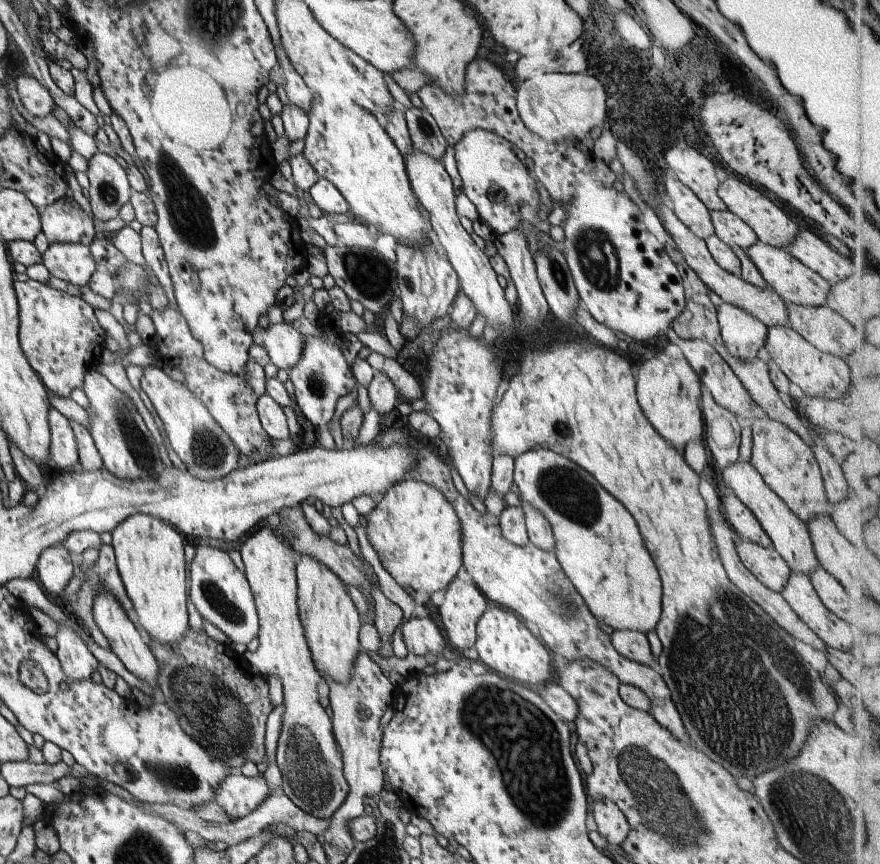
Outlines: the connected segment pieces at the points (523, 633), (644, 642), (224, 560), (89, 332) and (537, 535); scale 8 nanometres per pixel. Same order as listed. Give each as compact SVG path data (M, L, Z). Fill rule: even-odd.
M491 604L484 614L480 615L475 629L477 634L475 647L480 660L488 668L532 688L552 680L556 670L552 668L553 657L550 650L514 611Z
M615 630L611 635L611 641L614 648L628 660L648 666L654 662L650 643L641 632Z
M199 546L190 564L190 600L203 620L220 628L232 643L248 644L259 636L259 616L249 582L230 555L212 546Z
M32 279L26 282L17 280L14 287L20 303L20 344L28 362L48 391L55 392L58 396L70 397L74 388L81 388L84 375L101 363L100 357L106 349L106 332L100 327L92 306L82 297L70 295Z
M522 501L529 542L548 552L555 550L555 536L549 520L533 504Z

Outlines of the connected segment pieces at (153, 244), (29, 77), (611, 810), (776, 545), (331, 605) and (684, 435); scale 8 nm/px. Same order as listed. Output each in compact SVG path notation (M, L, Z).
M142 227L139 233L141 234L141 247L145 262L150 265L155 276L159 279L160 286L165 290L169 302L168 307L176 310L176 312L180 312L174 294L171 276L169 275L167 260L165 259L165 254L163 253L156 229L152 227Z
M30 71L16 78L15 93L34 116L44 117L56 107L50 91Z
M609 799L594 802L592 816L597 831L606 838L612 848L622 846L631 829L625 814Z
M738 461L722 472L727 491L733 492L753 512L772 541L773 548L785 560L791 572L810 576L819 565L816 558L809 526L796 516L790 507L764 482L751 462Z
M310 555L298 556L296 574L300 620L316 670L324 678L328 675L338 682L348 682L360 652L359 630L362 622L347 586L324 563Z
M656 350L656 357L641 363L636 376L635 389L639 405L649 423L674 448L682 452L691 440L702 440L705 422L701 410L701 380L686 359L666 356Z

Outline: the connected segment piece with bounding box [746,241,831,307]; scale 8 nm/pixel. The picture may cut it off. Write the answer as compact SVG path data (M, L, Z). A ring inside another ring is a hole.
M758 241L747 248L746 253L768 286L776 291L786 304L794 303L809 307L821 307L827 304L827 296L831 289L829 282L798 259L795 259L790 251Z

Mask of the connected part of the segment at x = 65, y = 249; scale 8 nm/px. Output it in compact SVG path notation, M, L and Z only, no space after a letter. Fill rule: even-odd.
M50 243L42 258L52 276L80 287L99 269L90 247L80 243Z

